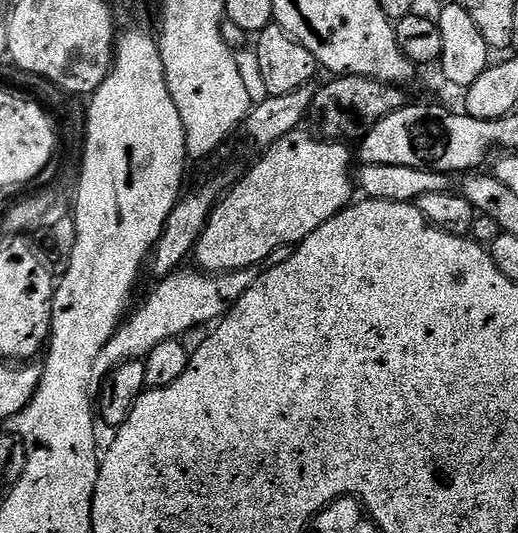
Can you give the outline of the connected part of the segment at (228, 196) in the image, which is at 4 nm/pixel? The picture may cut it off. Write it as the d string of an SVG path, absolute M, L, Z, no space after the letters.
M298 128L296 130L291 131L291 133L289 133L287 136L283 136L283 140L279 140L278 142L276 142L276 144L269 147L268 150L264 151L264 153L262 153L260 157L258 157L261 159L259 159L258 162L255 163L254 166L251 167L250 170L247 171L246 174L242 176L242 178L240 175L240 177L238 177L236 181L234 181L233 185L230 186L228 190L224 191L224 193L220 195L220 197L218 197L216 206L214 206L213 211L209 213L209 219L207 220L207 224L203 228L203 232L201 233L201 238L199 239L199 241L197 241L197 248L195 251L195 259L197 258L197 262L198 262L198 263L196 262L196 265L200 267L200 269L204 271L204 273L230 274L232 270L252 270L254 268L260 267L262 264L268 263L269 257L275 254L279 248L283 248L284 246L287 246L290 248L296 247L297 243L302 242L307 236L311 236L311 232L315 232L323 224L327 224L327 220L331 220L333 217L336 216L336 214L338 214L338 212L340 212L341 210L344 210L346 206L350 205L351 199L354 197L354 195L352 196L352 194L355 194L355 180L354 180L354 177L351 175L351 170L349 174L349 150L347 147L345 147L348 145L346 145L346 143L341 140L326 140L320 136L314 136L312 133L309 133L310 135L304 134L303 131L304 129Z

